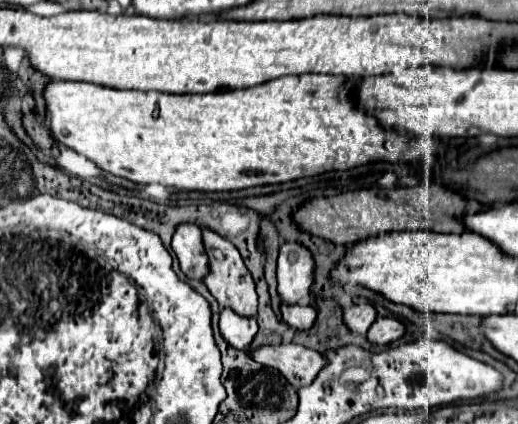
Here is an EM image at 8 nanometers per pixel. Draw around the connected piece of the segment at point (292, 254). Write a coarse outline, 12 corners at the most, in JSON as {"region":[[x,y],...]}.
{"region":[[281,243],[277,291],[297,303],[313,285],[315,259],[301,243]]}

